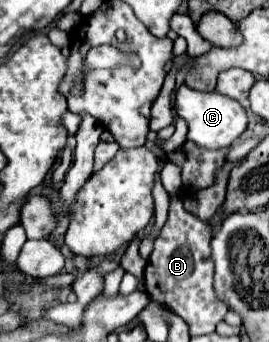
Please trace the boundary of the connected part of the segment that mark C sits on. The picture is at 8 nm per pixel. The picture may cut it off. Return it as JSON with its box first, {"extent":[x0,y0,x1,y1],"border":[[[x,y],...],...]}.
{"extent":[175,87,247,149],"border":[[[179,87],[179,91],[175,93],[175,113],[179,117],[183,117],[189,125],[189,133],[187,139],[195,141],[201,147],[207,149],[223,149],[229,147],[247,127],[247,113],[245,109],[229,97],[223,97],[221,93],[213,91],[213,93],[201,93],[201,91],[193,91],[189,87]]]}

